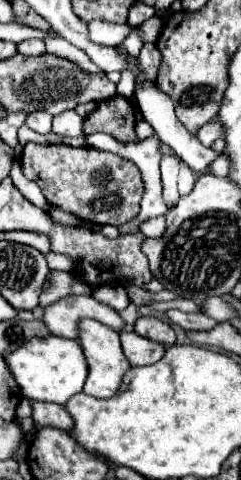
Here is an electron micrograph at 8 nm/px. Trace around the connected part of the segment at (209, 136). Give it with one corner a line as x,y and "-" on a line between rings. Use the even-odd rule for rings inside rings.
215,121
205,123
205,125
201,127
201,131
197,131
197,139
201,139
201,143
207,145
207,147
209,147
217,137
223,137
223,133
221,133
219,123
215,123

